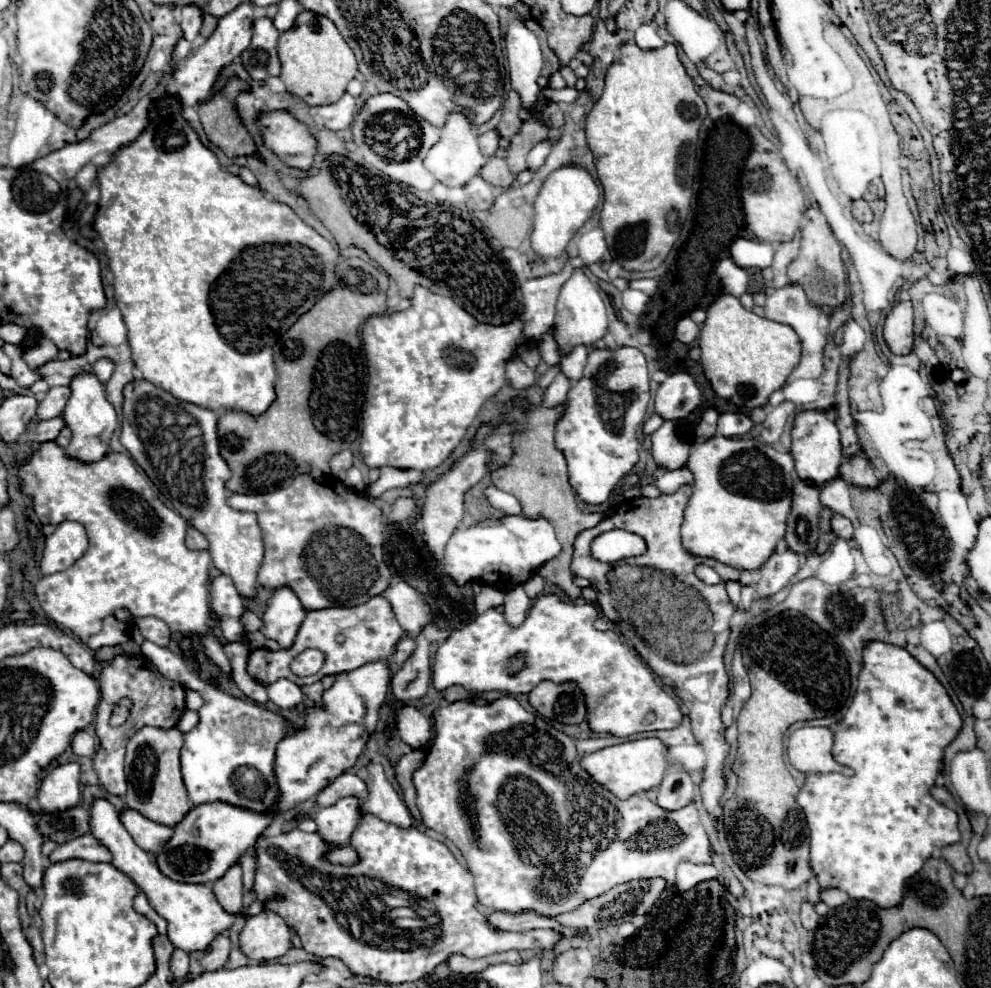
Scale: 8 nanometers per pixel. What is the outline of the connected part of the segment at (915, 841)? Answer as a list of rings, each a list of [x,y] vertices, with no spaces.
[[[868,643],[868,647],[864,649],[864,663],[862,663],[862,671],[860,671],[860,679],[858,679],[858,691],[854,695],[854,701],[848,709],[848,713],[844,715],[844,719],[840,721],[840,727],[834,733],[834,757],[840,765],[848,765],[854,769],[852,777],[844,777],[840,773],[828,773],[826,775],[826,783],[824,783],[824,775],[816,773],[816,775],[806,775],[806,783],[802,785],[800,793],[796,795],[796,803],[802,807],[804,815],[806,815],[806,823],[810,829],[810,867],[818,879],[820,889],[842,889],[844,893],[848,893],[852,899],[866,899],[872,901],[876,905],[880,905],[880,909],[890,909],[900,905],[902,897],[904,897],[904,883],[906,879],[910,879],[912,875],[916,875],[920,871],[920,867],[924,865],[926,859],[930,859],[938,849],[942,849],[944,845],[952,845],[956,841],[960,841],[960,831],[958,831],[958,817],[952,809],[944,807],[942,803],[938,803],[932,795],[930,795],[930,787],[936,781],[936,775],[942,769],[942,757],[944,757],[944,749],[946,745],[950,745],[954,741],[954,737],[958,735],[962,727],[962,717],[958,715],[954,703],[950,701],[946,689],[938,683],[938,679],[924,669],[906,649],[896,647],[896,645],[888,645],[888,643]]]

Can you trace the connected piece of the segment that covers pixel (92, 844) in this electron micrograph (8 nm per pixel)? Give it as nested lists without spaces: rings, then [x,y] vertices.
[[[90,833],[84,837],[76,837],[64,845],[58,845],[50,855],[50,863],[66,861],[66,859],[86,859],[86,861],[110,861],[110,851],[102,847]]]

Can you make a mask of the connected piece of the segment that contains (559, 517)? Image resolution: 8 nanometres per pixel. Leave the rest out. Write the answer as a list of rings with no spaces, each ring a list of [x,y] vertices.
[[[516,397],[512,399],[512,403],[520,409],[526,409],[528,425],[526,429],[518,429],[512,433],[514,455],[504,467],[494,469],[490,473],[490,479],[498,489],[518,497],[526,517],[544,517],[546,521],[552,521],[552,527],[556,529],[556,537],[562,545],[562,551],[560,551],[560,557],[554,557],[552,561],[548,561],[548,565],[542,565],[538,573],[544,577],[544,581],[558,585],[572,601],[576,601],[580,597],[580,587],[574,585],[574,575],[570,573],[572,543],[582,529],[596,527],[604,519],[604,513],[586,515],[578,509],[576,491],[568,483],[566,459],[554,445],[554,429],[556,429],[556,421],[560,421],[560,417],[564,415],[564,403],[556,407],[532,407],[526,397]]]

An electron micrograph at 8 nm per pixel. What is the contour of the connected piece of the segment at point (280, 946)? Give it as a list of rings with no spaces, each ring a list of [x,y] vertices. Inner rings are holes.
[[[272,911],[248,917],[240,933],[240,949],[256,961],[282,957],[290,949],[290,927]]]

